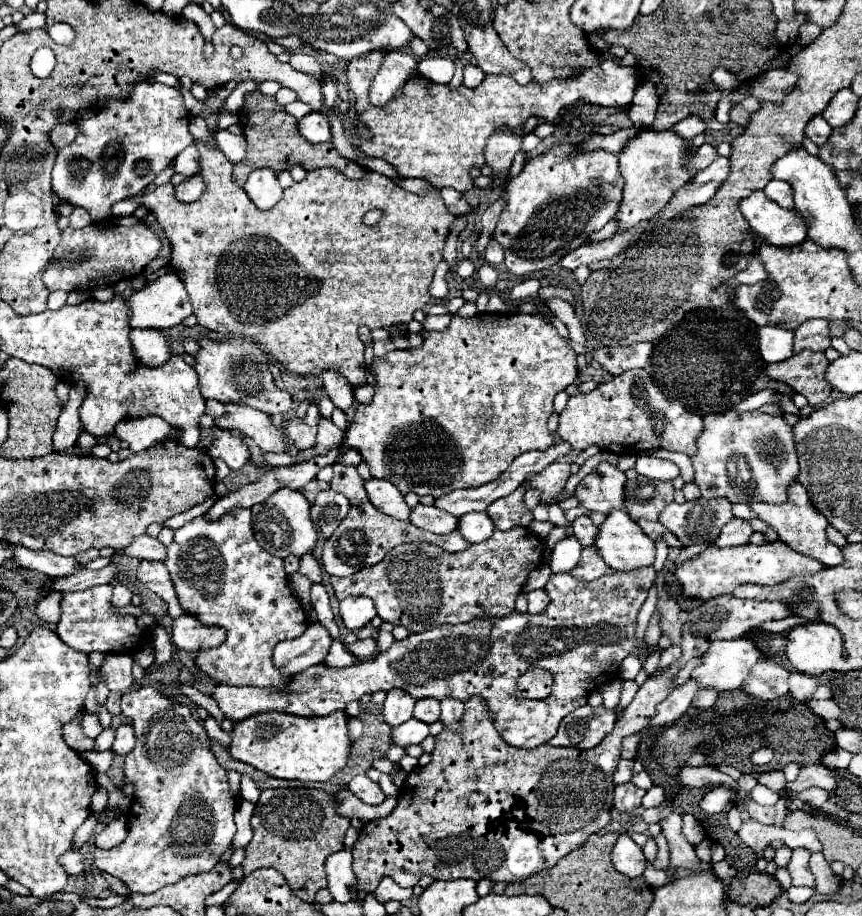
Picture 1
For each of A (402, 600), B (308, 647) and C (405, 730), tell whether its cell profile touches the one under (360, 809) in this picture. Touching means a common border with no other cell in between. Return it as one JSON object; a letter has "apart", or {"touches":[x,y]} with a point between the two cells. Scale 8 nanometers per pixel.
{"A":"apart","B":"apart","C":"apart"}

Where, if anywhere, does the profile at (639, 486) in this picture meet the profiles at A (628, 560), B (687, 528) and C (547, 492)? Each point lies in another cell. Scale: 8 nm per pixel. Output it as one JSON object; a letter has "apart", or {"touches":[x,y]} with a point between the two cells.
{"A":{"touches":[629,515]},"B":{"touches":[663,509]},"C":"apart"}

